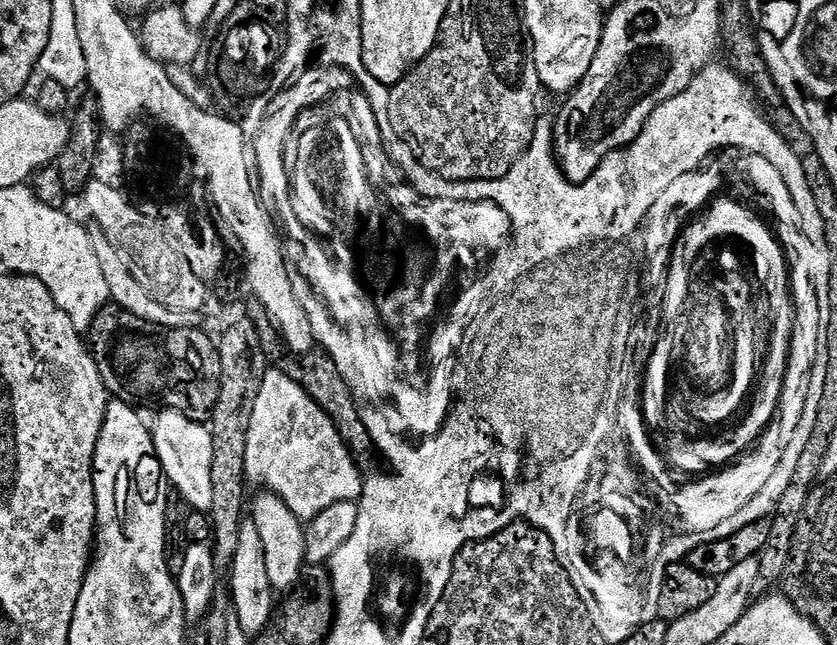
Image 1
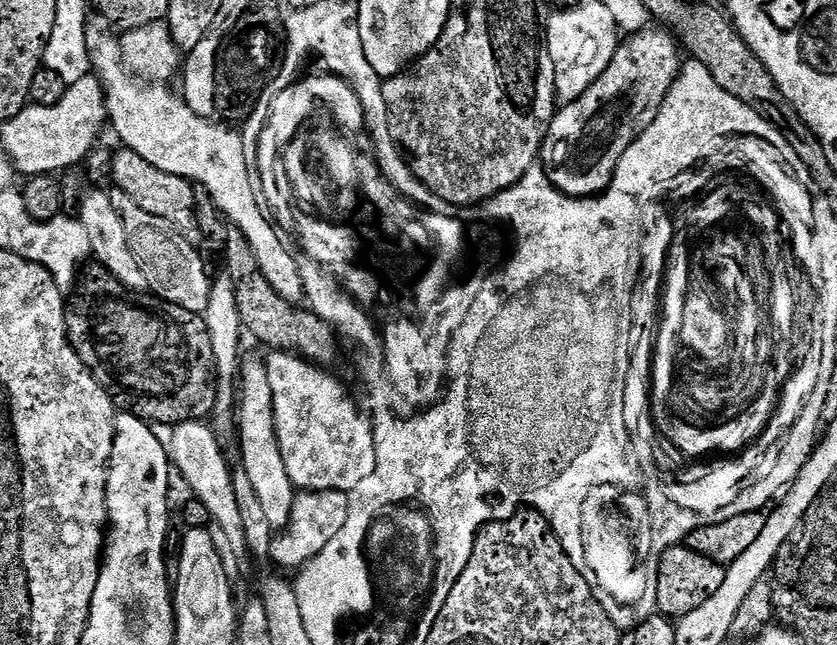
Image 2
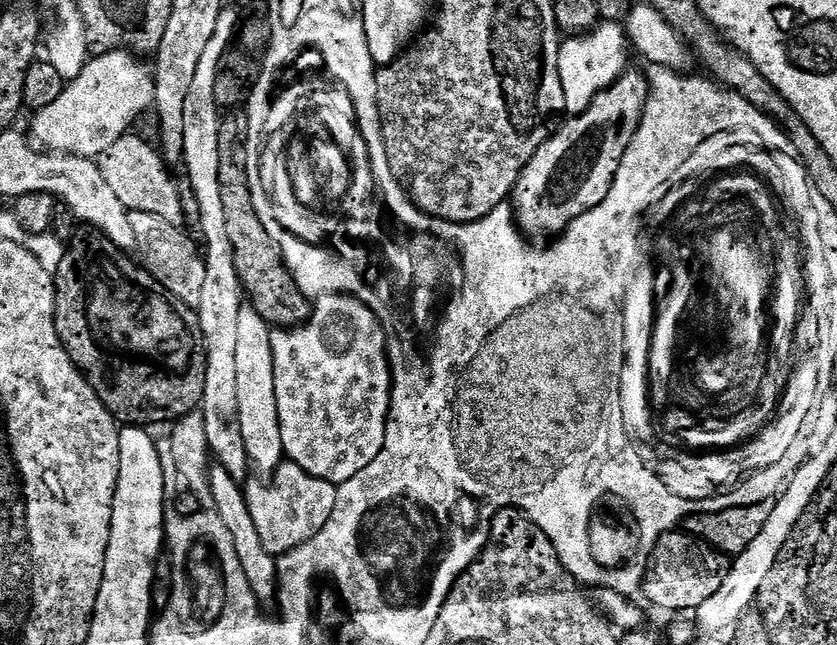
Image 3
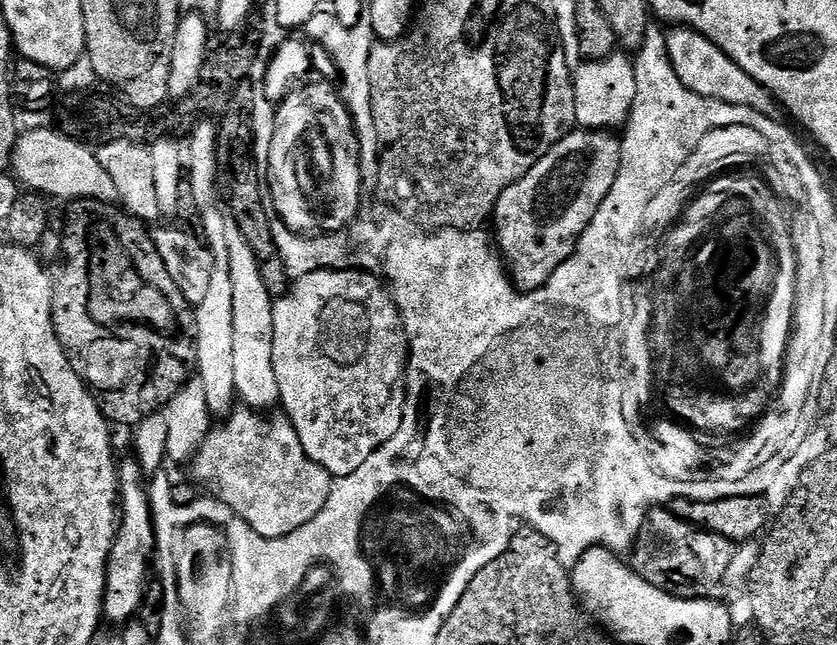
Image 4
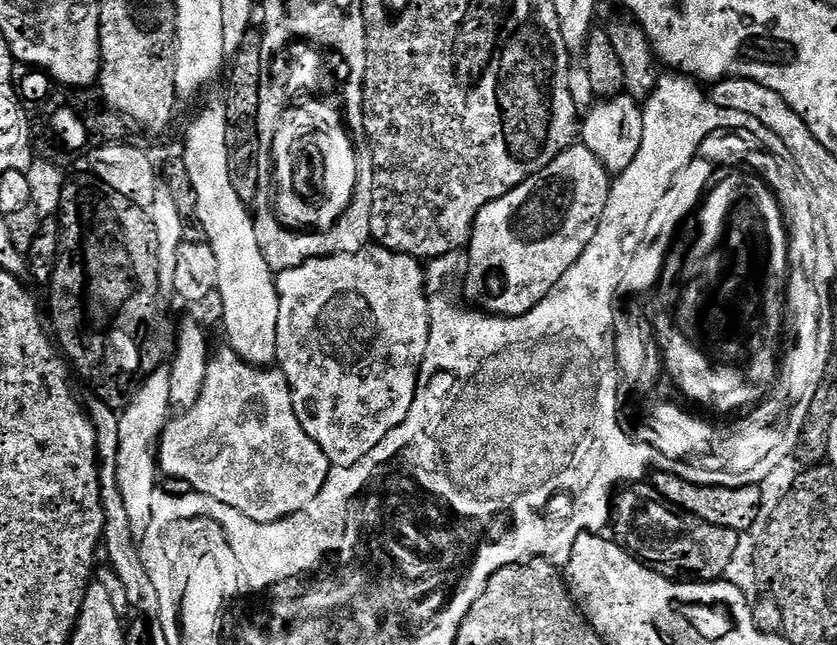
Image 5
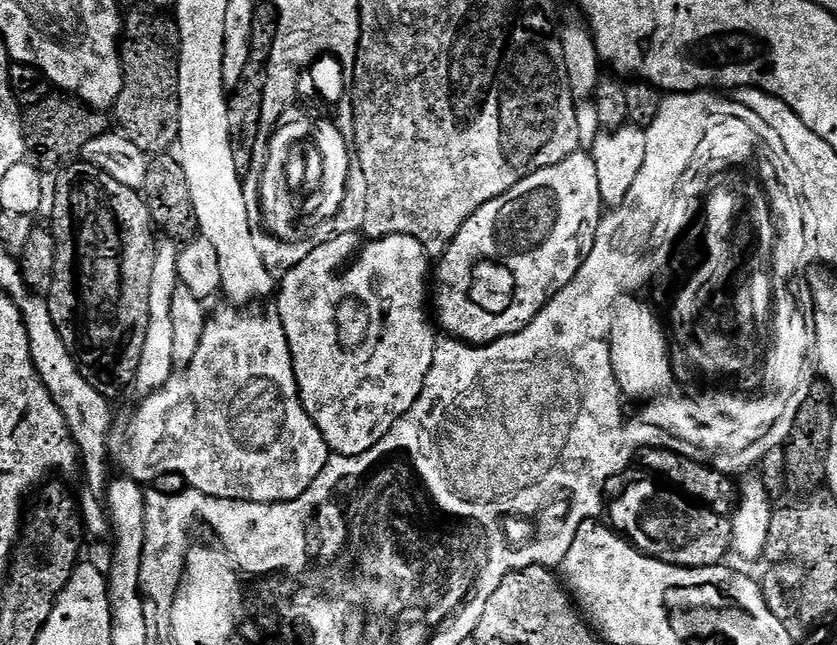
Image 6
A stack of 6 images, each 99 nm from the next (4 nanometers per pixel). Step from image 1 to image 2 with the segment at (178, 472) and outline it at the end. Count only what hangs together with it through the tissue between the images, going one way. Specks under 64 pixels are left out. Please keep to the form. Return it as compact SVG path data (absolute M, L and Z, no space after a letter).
M189 422L175 429L176 445L171 445L170 456L174 468L184 475L184 480L193 488L195 499L201 500L210 510L212 520L226 530L231 545L239 554L248 552L248 540L244 537L242 528L242 513L238 510L238 494L234 494L232 481L233 469L228 468L224 461L224 452L220 449L221 441L211 427L204 422Z

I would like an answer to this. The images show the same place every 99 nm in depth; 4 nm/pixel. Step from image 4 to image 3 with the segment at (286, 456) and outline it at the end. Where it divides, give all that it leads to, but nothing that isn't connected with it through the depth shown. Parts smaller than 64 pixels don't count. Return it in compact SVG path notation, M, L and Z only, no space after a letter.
M291 462L281 463L275 473L273 484L263 484L255 478L247 481L244 497L250 510L250 518L254 518L254 526L258 530L258 538L262 538L262 546L274 557L281 557L285 552L293 552L302 546L314 534L318 534L338 502L337 485L326 482L322 478L314 478L302 470L302 466Z

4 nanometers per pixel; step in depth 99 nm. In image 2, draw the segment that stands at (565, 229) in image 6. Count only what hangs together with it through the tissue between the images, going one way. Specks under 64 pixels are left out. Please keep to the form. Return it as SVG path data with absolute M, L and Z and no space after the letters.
M649 26L629 35L616 49L614 58L610 58L606 70L602 70L598 82L594 82L594 86L590 86L582 98L567 101L553 116L552 124L544 135L542 149L542 167L548 173L552 187L573 198L600 195L611 182L622 154L626 154L626 150L643 134L646 126L658 118L658 110L670 86L680 76L681 63L682 48L671 31L660 26Z

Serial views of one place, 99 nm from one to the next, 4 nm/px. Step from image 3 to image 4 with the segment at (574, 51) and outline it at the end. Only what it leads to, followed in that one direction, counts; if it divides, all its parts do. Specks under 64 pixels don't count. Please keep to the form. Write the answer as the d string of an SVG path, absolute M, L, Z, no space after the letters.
M613 54L604 60L588 60L581 63L580 67L575 69L574 83L576 86L576 123L584 130L616 130L621 126L627 125L629 117L632 115L632 107L634 106L634 98L636 97L636 66L631 59L620 56L624 54Z

